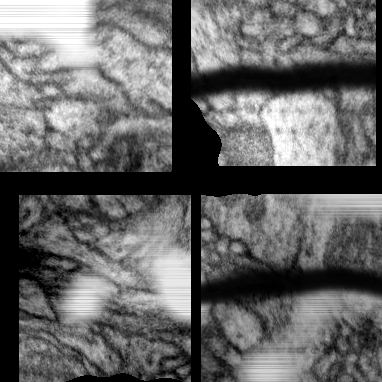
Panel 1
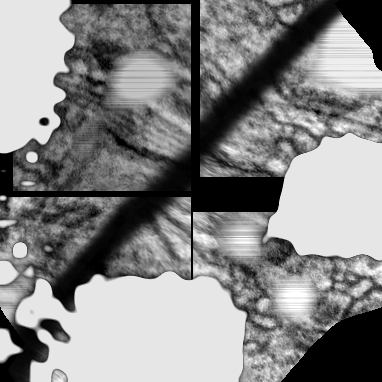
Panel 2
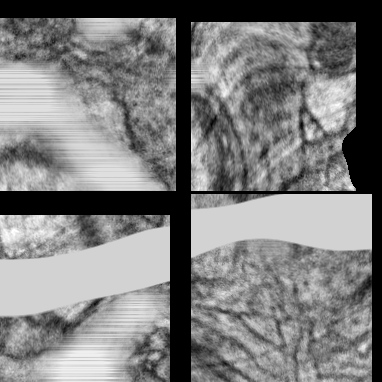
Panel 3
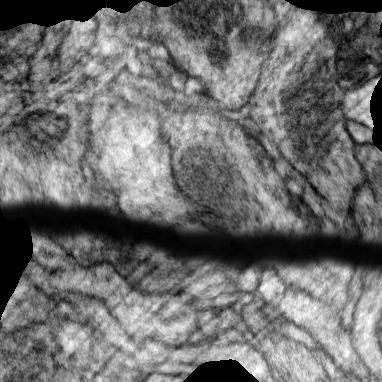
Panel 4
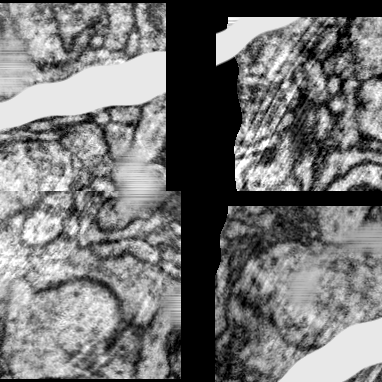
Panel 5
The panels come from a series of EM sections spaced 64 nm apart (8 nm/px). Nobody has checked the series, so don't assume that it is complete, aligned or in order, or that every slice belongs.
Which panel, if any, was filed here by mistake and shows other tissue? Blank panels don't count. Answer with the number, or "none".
none

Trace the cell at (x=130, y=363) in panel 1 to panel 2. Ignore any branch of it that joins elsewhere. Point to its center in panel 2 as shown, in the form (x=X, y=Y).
(x=283, y=274)

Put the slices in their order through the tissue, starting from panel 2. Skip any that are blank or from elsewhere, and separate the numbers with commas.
2, 5, 3, 4, 1

